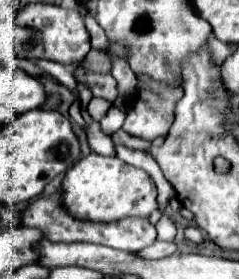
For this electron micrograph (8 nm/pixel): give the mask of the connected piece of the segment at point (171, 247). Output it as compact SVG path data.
M156 241L154 245L142 249L138 255L142 259L162 259L168 255L174 255L178 251L178 245L174 241Z

